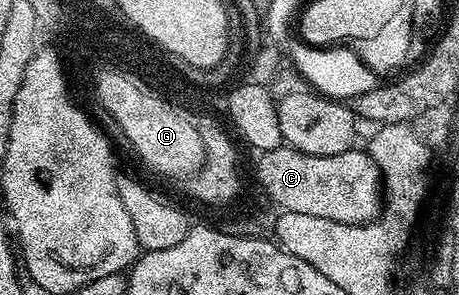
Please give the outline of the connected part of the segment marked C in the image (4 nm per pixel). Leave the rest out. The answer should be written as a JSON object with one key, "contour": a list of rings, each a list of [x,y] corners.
{"contour":[[[351,147],[340,155],[308,155],[299,149],[267,149],[258,161],[258,181],[279,210],[300,215],[316,215],[336,223],[365,225],[384,208],[382,172],[369,152]]]}

